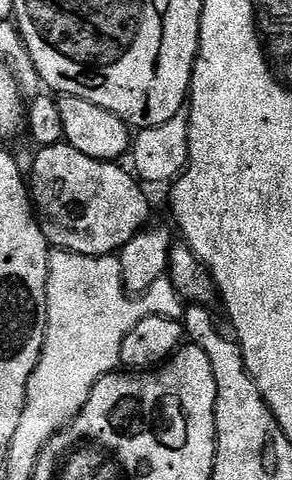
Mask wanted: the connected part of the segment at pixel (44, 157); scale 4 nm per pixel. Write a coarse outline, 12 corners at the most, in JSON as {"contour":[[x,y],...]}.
{"contour":[[35,151],[30,193],[49,247],[119,252],[149,225],[116,162]]}

